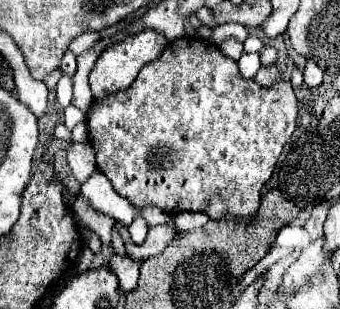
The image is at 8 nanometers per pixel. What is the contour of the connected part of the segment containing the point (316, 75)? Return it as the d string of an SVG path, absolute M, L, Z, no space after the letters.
M308 61L304 69L304 83L314 89L314 87L320 87L322 81L324 81L324 71L318 65L314 65L314 61Z

